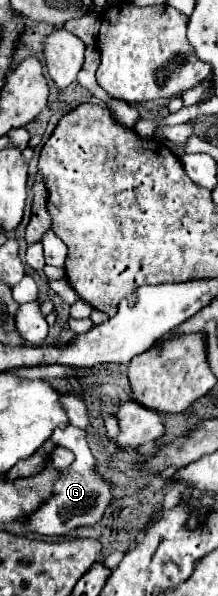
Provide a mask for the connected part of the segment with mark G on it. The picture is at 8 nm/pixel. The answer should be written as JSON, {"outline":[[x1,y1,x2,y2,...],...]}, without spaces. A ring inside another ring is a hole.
{"outline":[[74,426,60,428,52,434,52,442,74,452,76,460,58,476,58,480,52,486,52,494,40,504,40,508,26,516,26,530,40,536,66,536,74,528,94,526,102,520,104,510,112,502,112,482,100,474,98,462,88,448,84,430],[94,508,100,508,100,512,96,510,96,514,88,514,94,512]]}

